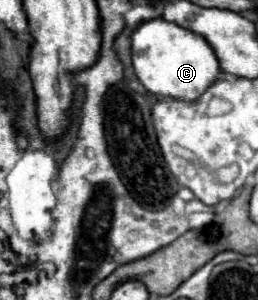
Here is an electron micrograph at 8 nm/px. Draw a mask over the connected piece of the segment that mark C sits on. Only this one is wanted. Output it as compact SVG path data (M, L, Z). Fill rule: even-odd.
M162 18L142 22L132 34L132 66L138 80L150 94L170 96L184 102L198 100L220 74L218 58L202 36Z

